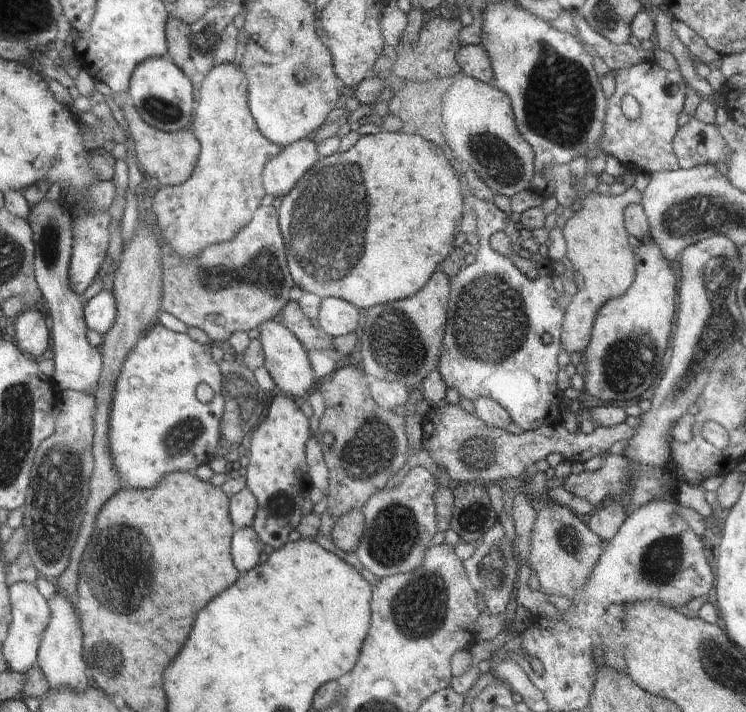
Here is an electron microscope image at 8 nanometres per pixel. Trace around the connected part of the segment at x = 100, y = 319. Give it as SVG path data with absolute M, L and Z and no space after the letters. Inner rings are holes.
M104 288L89 300L85 313L89 328L105 337L114 328L118 318L119 306L115 292Z

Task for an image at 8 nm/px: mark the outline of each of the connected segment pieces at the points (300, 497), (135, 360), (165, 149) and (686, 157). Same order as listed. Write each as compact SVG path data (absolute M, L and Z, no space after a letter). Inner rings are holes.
M279 395L270 399L266 408L266 415L261 423L251 434L250 451L246 453L250 462L244 469L248 490L257 500L257 511L254 517L253 529L257 532L262 542L279 549L288 541L288 535L292 530L300 528L302 520L306 515L313 512L312 492L314 492L314 478L310 477L310 438L316 437L314 422L310 422L310 414L298 406L294 397Z
M158 322L146 336L141 338L137 348L126 361L117 386L117 396L111 418L111 446L116 466L123 482L134 488L156 488L158 480L174 472L178 468L184 470L202 470L216 455L217 445L222 442L220 422L224 416L226 400L221 393L222 375L219 366L214 364L210 356L210 345L198 344L190 340L188 333L177 333ZM208 384L214 391L214 397L209 403L202 403L196 397L196 386Z
M129 105L124 109L124 116L129 123L129 134L136 147L140 165L151 178L165 186L178 186L192 176L201 154L201 143L191 128L174 132L159 131L158 128L146 122L135 106Z
M695 116L682 126L673 141L673 150L679 158L680 168L689 169L698 165L725 162L729 150L725 138L716 124L700 122Z

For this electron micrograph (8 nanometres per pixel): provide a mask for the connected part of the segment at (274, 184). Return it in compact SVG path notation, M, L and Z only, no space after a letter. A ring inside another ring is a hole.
M302 139L285 146L265 166L266 194L274 198L284 197L318 161L318 149L314 140Z

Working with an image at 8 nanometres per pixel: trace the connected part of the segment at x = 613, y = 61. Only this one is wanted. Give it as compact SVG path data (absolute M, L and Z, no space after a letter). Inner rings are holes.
M575 12L574 14L574 23L578 29L579 37L582 38L582 42L585 42L588 49L600 57L613 72L618 69L624 69L624 66L627 69L638 63L653 60L654 50L636 47L629 42L617 45L606 40L606 38L594 32L588 26L588 23L582 18L579 12Z

